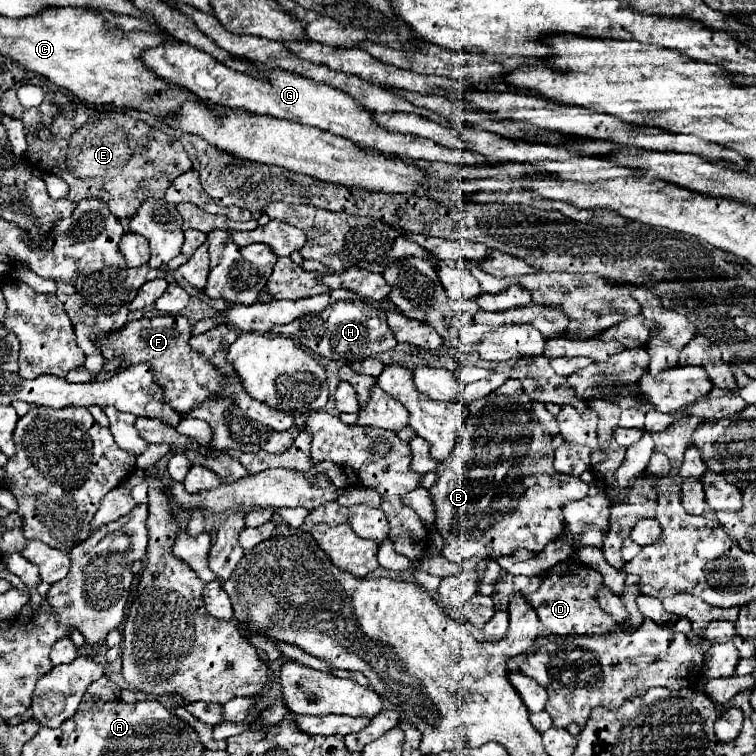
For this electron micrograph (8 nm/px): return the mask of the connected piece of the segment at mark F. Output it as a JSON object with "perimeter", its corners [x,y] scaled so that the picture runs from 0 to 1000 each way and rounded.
{"perimeter":[[[206,417],[206,419],[188,419],[180,425],[169,425],[161,435],[151,438],[151,440],[140,440],[140,446],[124,446],[124,454],[130,459],[135,459],[135,472],[140,475],[159,475],[159,485],[153,493],[159,493],[161,488],[172,485],[172,483],[183,483],[183,480],[196,480],[201,485],[204,493],[204,504],[212,509],[212,515],[217,517],[217,530],[243,546],[251,544],[254,538],[265,536],[272,525],[291,520],[296,525],[310,525],[312,536],[323,544],[323,549],[328,549],[331,554],[354,562],[362,570],[378,570],[378,567],[389,567],[389,552],[378,549],[373,544],[365,544],[344,530],[336,530],[328,525],[328,520],[320,515],[320,507],[315,504],[315,499],[307,501],[307,507],[299,507],[294,493],[288,488],[283,488],[267,470],[262,470],[259,464],[254,464],[249,459],[249,448],[251,448],[251,427],[246,419],[230,419],[230,417]]]}

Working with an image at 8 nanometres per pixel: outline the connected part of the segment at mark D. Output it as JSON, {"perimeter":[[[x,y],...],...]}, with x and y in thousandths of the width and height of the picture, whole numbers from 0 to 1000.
{"perimeter":[[[746,745],[730,750],[717,763],[717,771],[709,784],[698,787],[698,798],[712,811],[717,827],[728,832],[735,840],[794,840],[794,837],[817,837],[817,835],[836,835],[844,832],[852,821],[849,811],[844,811],[844,776],[841,774],[825,774],[825,782],[817,787],[820,795],[828,800],[828,808],[833,811],[833,821],[828,827],[812,827],[812,816],[802,813],[796,803],[791,803],[791,790],[786,792],[786,784],[796,779],[796,763],[794,758],[783,755],[782,750],[770,747],[753,749],[746,755]]]}

